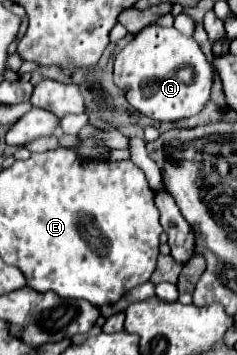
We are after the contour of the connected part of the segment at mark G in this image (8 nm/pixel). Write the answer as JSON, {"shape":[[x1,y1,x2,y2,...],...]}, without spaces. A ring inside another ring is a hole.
{"shape":[[148,25,146,29,136,33,134,39,118,53,114,61,114,83,124,91,128,103,140,113,158,121,180,121,200,113,210,99,212,77,214,71,206,61,202,49,198,47,198,43,192,37,182,35,174,27,162,27,162,25]]}

